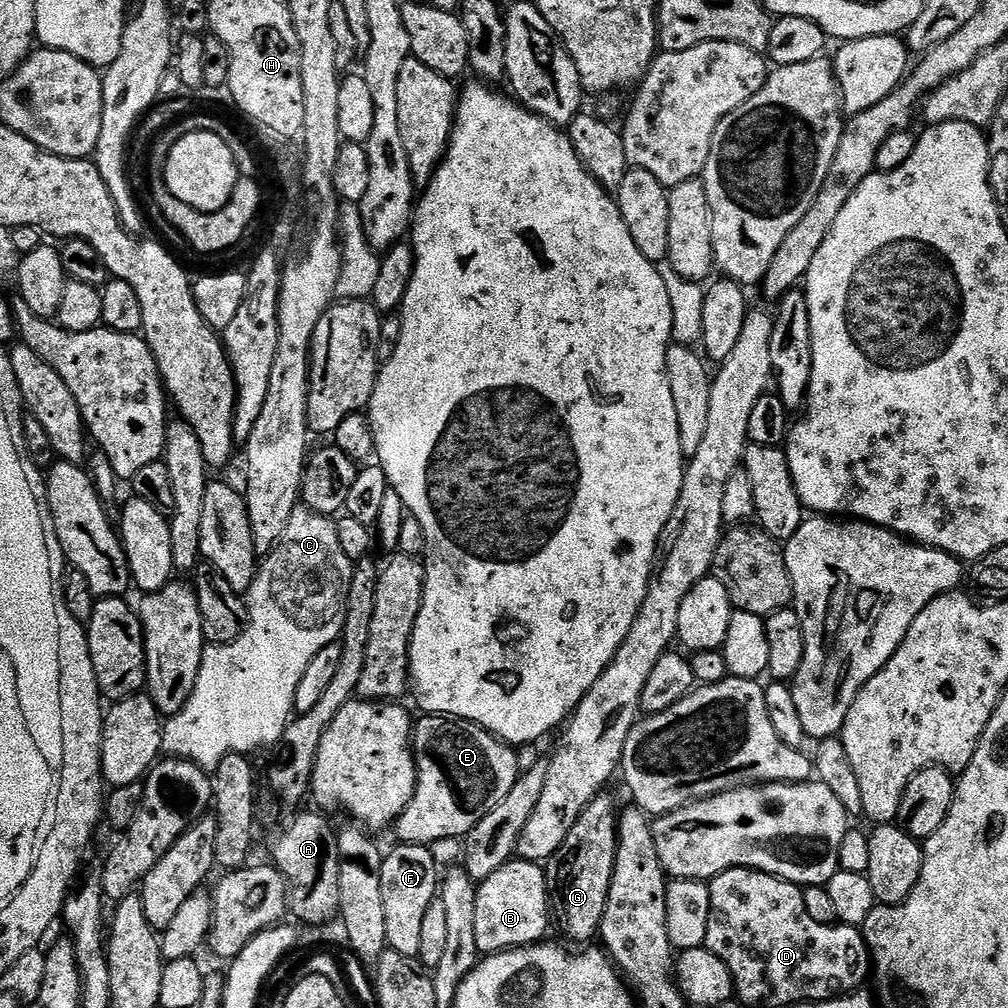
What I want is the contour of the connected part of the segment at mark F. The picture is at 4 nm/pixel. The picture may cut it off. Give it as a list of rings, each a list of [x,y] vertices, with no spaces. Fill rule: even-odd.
[[[401,843],[395,847],[382,862],[382,907],[386,909],[387,947],[398,954],[419,957],[422,918],[430,902],[437,899],[442,872],[432,856],[431,847]]]

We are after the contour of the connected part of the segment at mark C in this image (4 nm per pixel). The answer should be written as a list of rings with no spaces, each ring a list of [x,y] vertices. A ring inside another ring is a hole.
[[[297,507],[296,513],[290,518],[282,538],[274,545],[272,551],[263,557],[262,563],[256,569],[256,580],[246,593],[246,603],[248,606],[248,625],[244,627],[244,633],[234,642],[229,644],[208,644],[204,649],[202,666],[198,670],[198,682],[182,710],[178,710],[176,716],[167,717],[164,726],[164,747],[163,751],[169,757],[181,760],[193,760],[199,768],[214,770],[230,754],[239,752],[241,754],[253,754],[259,748],[271,749],[280,743],[282,734],[286,730],[288,721],[293,719],[296,703],[294,694],[298,690],[298,682],[302,682],[302,674],[306,674],[306,666],[314,662],[314,654],[326,646],[337,643],[340,639],[340,631],[344,629],[344,619],[346,618],[346,598],[348,597],[348,587],[352,581],[352,569],[354,561],[346,558],[341,544],[338,543],[338,530],[335,523],[329,517],[319,516],[309,508]]]

